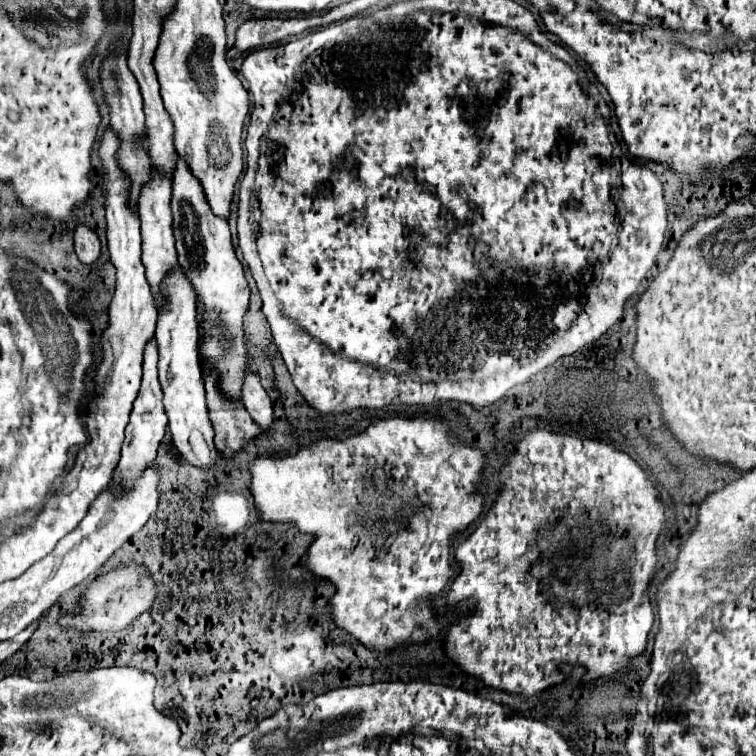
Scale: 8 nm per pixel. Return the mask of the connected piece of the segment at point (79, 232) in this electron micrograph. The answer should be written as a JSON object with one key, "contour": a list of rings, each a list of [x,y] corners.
{"contour":[[[76,225],[74,229],[74,247],[82,263],[92,263],[100,255],[100,239],[96,229],[88,225]]]}

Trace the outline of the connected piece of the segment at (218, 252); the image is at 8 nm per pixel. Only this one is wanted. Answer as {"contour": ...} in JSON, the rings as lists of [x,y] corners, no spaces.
{"contour":[[[178,157],[176,171],[174,171],[174,185],[172,185],[172,215],[174,215],[174,237],[176,237],[176,251],[178,263],[184,267],[188,279],[200,301],[206,307],[204,315],[204,331],[206,339],[202,343],[202,353],[208,357],[206,363],[218,367],[222,373],[222,387],[226,395],[240,397],[242,375],[248,371],[248,351],[244,345],[244,331],[242,331],[242,317],[248,309],[250,289],[244,279],[244,271],[240,261],[234,255],[232,235],[228,223],[214,215],[210,209],[202,183],[194,177],[188,163]]]}

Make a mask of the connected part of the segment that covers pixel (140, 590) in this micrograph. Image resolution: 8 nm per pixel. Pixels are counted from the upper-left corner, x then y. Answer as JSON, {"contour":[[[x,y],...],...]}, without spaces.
{"contour":[[[130,563],[128,567],[120,565],[112,569],[108,575],[96,577],[90,585],[88,593],[80,599],[82,615],[80,617],[64,617],[60,619],[62,625],[70,625],[76,629],[106,629],[106,631],[120,631],[128,627],[140,613],[144,613],[154,601],[154,583],[146,577],[146,569],[142,565]]]}

